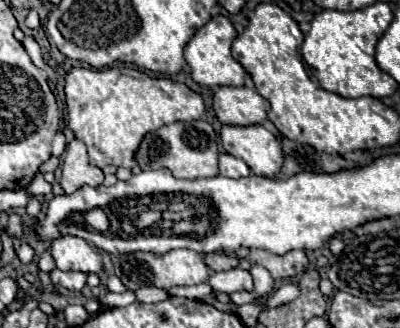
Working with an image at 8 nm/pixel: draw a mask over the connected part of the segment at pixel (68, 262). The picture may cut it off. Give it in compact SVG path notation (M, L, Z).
M75 235L57 237L51 243L51 255L55 259L55 267L61 271L99 273L103 269L99 253L93 251L85 239Z

